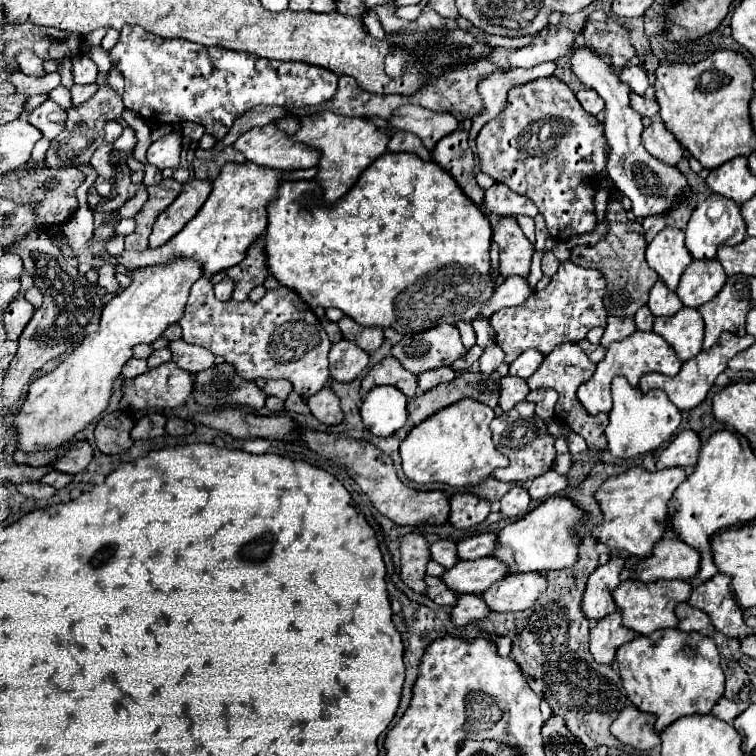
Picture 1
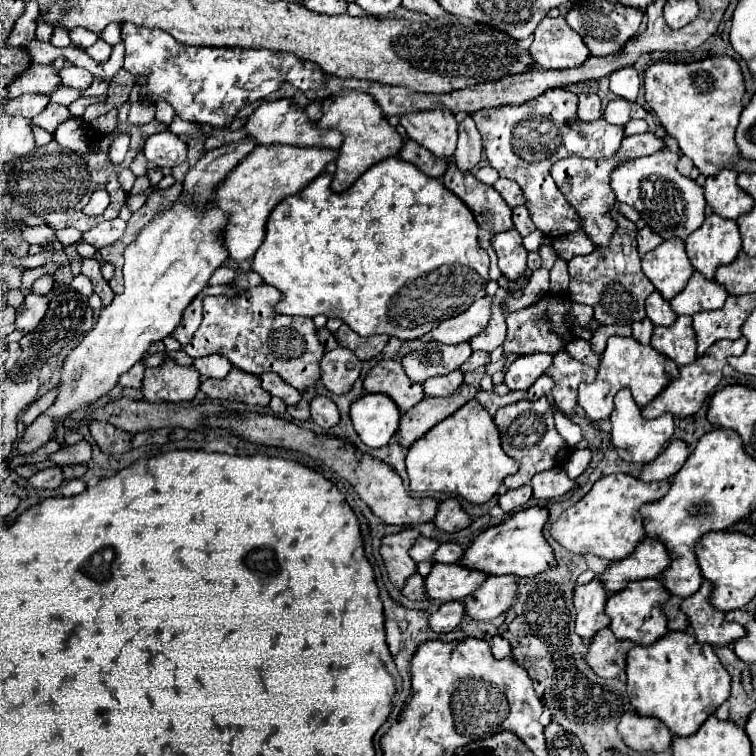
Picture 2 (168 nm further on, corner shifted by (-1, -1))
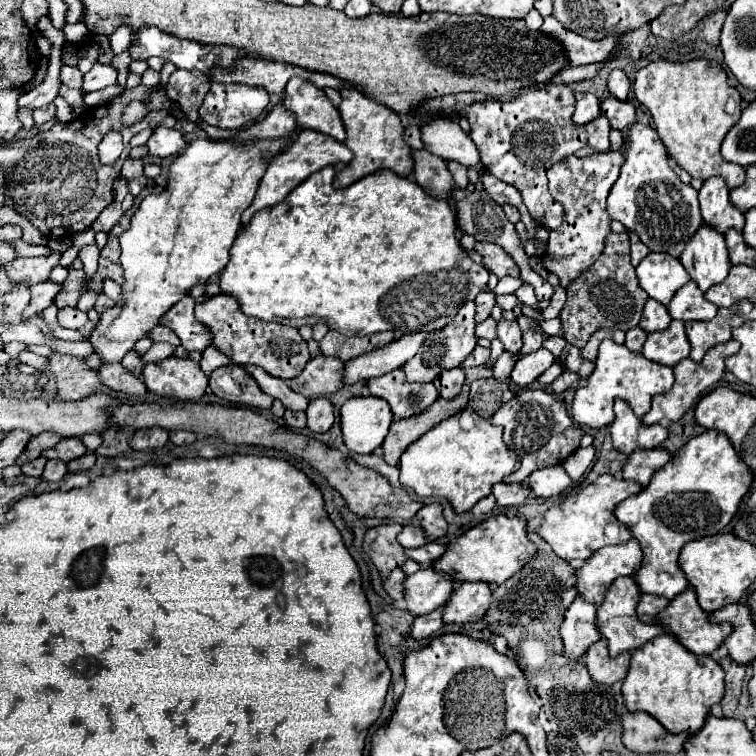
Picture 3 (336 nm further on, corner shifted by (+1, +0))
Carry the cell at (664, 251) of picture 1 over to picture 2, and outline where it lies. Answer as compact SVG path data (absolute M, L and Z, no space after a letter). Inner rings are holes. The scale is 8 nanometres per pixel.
M670 238L644 254L642 270L666 300L672 300L694 272L686 256L684 242L678 238Z

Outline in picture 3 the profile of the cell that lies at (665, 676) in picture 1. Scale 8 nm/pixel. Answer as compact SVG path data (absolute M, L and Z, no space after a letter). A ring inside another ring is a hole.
M664 633L632 653L622 693L628 711L652 715L670 733L696 733L708 719L710 707L724 697L724 671L712 657L688 653L676 637Z

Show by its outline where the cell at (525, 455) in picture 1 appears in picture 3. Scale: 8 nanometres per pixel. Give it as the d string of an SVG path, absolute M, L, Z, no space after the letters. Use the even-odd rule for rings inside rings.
M544 389L518 393L494 413L492 423L504 427L504 443L520 457L520 469L508 475L504 479L506 483L522 483L532 471L562 463L580 447L580 439L584 435L584 427L570 419L564 403Z

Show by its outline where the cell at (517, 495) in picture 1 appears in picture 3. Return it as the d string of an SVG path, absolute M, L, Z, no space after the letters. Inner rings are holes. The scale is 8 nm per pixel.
M496 483L496 487L492 489L492 495L496 497L500 507L518 507L528 499L530 487L526 483L516 483L516 485Z

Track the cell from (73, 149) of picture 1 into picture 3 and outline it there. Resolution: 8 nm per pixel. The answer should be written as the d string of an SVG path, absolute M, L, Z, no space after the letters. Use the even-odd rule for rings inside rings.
M128 51L118 53L118 55L114 55L114 59L112 59L112 65L118 69L117 83L120 83L120 85L126 85L130 63L132 63L132 59L130 59L130 53L128 53Z

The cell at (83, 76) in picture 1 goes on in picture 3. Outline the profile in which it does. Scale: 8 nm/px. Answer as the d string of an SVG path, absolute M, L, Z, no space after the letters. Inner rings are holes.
M62 65L60 77L62 77L62 83L68 85L68 87L72 87L72 89L80 89L82 87L82 73L80 73L78 67Z

